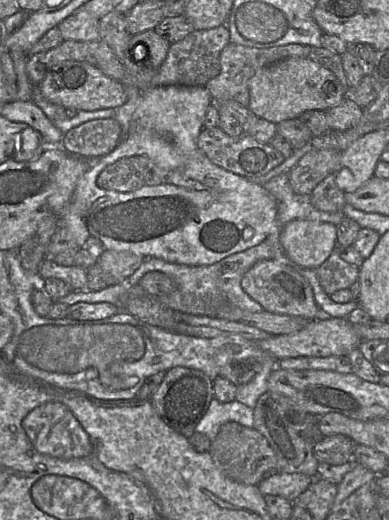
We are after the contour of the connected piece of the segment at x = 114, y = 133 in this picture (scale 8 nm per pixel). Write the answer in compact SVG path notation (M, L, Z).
M114 118L94 119L67 131L61 146L79 157L101 158L110 153L121 138L121 126Z

